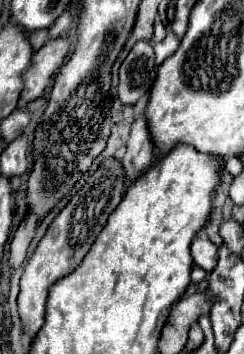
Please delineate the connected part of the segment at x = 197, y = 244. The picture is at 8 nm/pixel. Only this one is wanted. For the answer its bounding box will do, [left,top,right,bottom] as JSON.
[192,237,218,273]

